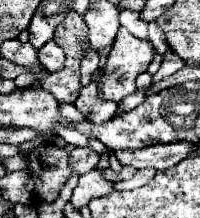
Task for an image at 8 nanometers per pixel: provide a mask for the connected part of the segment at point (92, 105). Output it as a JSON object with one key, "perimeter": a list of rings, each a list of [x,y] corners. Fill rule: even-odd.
{"perimeter":[[[98,80],[90,82],[84,86],[74,102],[74,106],[80,110],[80,114],[86,120],[92,120],[94,124],[104,124],[108,118],[114,116],[118,104],[116,102],[106,102],[98,98]]]}

